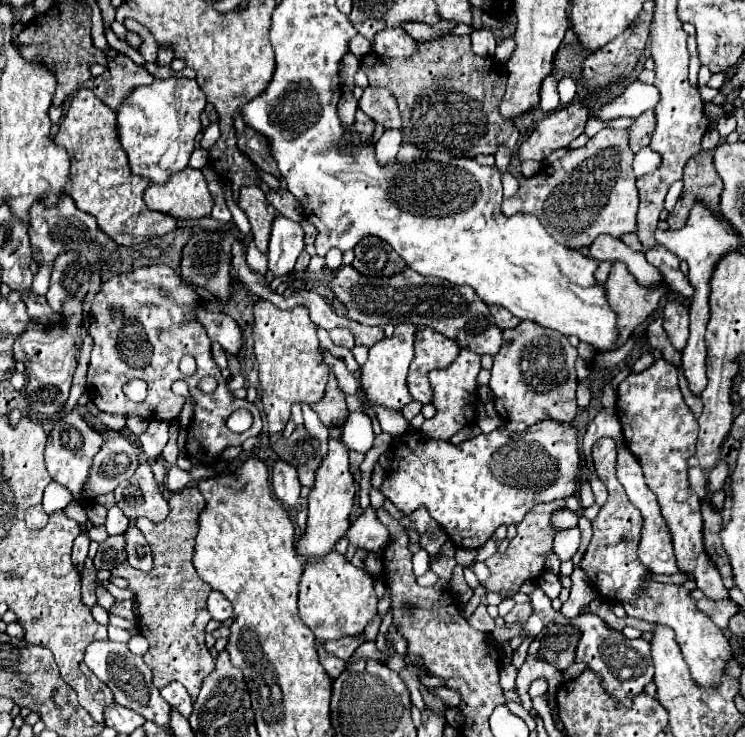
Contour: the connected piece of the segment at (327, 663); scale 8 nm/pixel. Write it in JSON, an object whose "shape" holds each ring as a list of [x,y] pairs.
{"shape":[[[322,645],[318,647],[318,655],[320,655],[320,663],[322,663],[324,671],[326,671],[326,673],[328,673],[328,677],[334,681],[334,679],[344,671],[346,663],[342,663],[338,657],[332,657],[330,653],[326,653]]]}

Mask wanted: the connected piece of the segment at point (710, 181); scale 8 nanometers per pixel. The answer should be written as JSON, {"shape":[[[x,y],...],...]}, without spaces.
{"shape":[[[714,149],[710,151],[700,151],[696,157],[692,157],[686,167],[684,167],[684,191],[680,195],[680,199],[676,201],[674,209],[670,211],[670,217],[666,219],[670,229],[680,229],[686,223],[690,205],[696,199],[702,199],[702,203],[706,203],[708,209],[712,209],[714,213],[718,211],[718,201],[720,201],[720,193],[722,193],[722,181],[714,169],[714,161],[712,161]]]}

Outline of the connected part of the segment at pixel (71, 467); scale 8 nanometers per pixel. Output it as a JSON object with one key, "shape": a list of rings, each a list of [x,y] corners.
{"shape":[[[70,411],[68,415],[62,415],[58,421],[54,421],[52,431],[48,433],[46,443],[46,469],[50,477],[60,483],[62,487],[70,489],[76,501],[84,499],[84,485],[88,481],[88,473],[92,469],[92,461],[96,453],[100,451],[104,439],[98,431],[94,431],[80,415],[80,411]]]}

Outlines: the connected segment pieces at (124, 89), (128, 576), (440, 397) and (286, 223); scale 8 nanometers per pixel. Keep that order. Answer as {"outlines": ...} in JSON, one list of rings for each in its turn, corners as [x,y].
{"outlines":[[[[118,55],[118,59],[108,59],[106,71],[94,79],[92,91],[104,101],[104,105],[108,105],[112,111],[118,111],[136,85],[146,85],[152,81],[154,77],[144,67],[136,65],[126,55]]],[[[188,485],[176,491],[170,499],[170,515],[164,523],[152,523],[148,519],[138,519],[136,527],[144,533],[152,555],[154,569],[150,573],[142,573],[128,563],[112,569],[114,577],[124,577],[128,581],[130,591],[140,603],[140,619],[138,629],[148,639],[150,647],[144,655],[144,663],[152,669],[152,681],[158,689],[166,687],[172,681],[182,683],[190,697],[196,699],[200,693],[200,685],[204,677],[212,673],[214,659],[204,643],[204,629],[212,619],[206,609],[206,599],[210,593],[210,585],[206,585],[194,565],[194,539],[198,533],[198,513],[204,509],[206,501],[196,485]]],[[[462,349],[460,355],[456,357],[456,361],[446,367],[446,369],[436,369],[432,371],[430,377],[430,385],[434,391],[434,399],[432,405],[436,407],[436,415],[428,421],[424,421],[424,425],[420,427],[420,433],[428,439],[438,439],[438,441],[450,441],[452,435],[456,435],[460,429],[464,429],[466,425],[474,423],[476,417],[476,377],[480,373],[480,355]]],[[[282,215],[274,219],[270,249],[268,249],[268,269],[274,277],[282,277],[294,269],[298,255],[304,251],[304,231],[300,223],[294,223]]]]}

